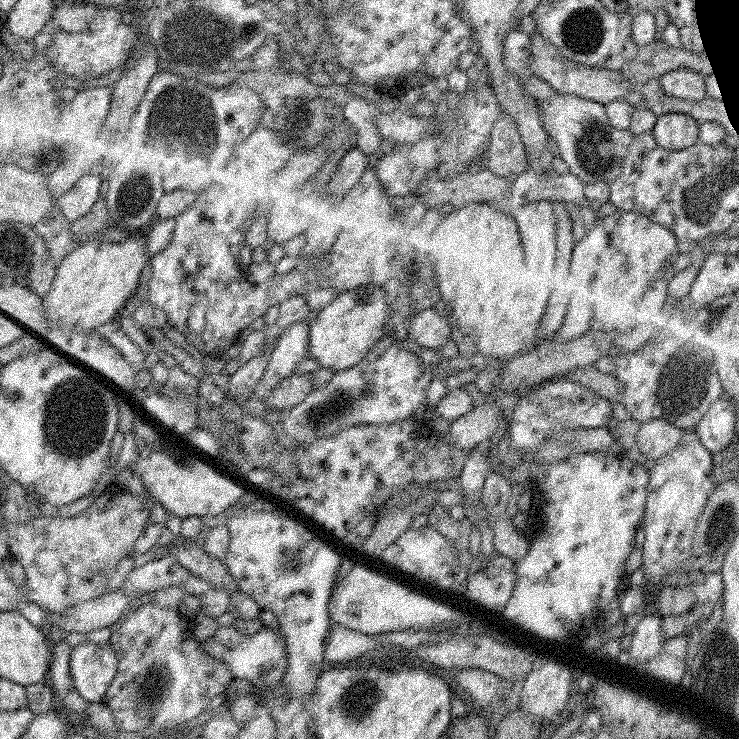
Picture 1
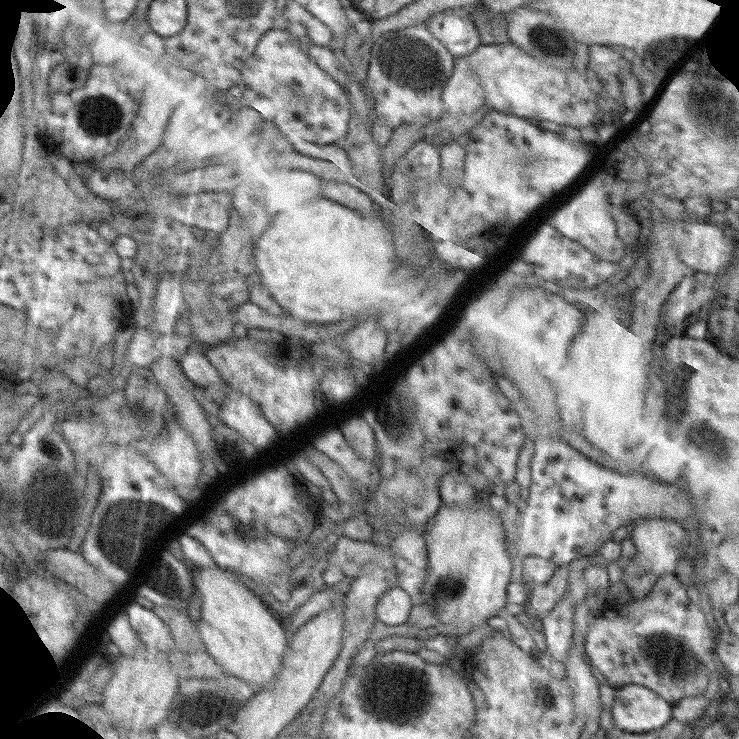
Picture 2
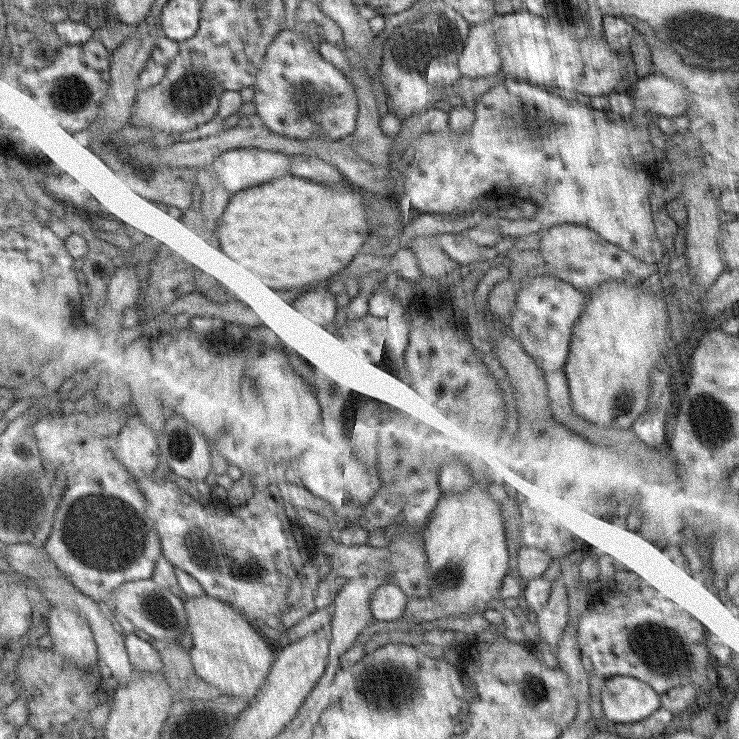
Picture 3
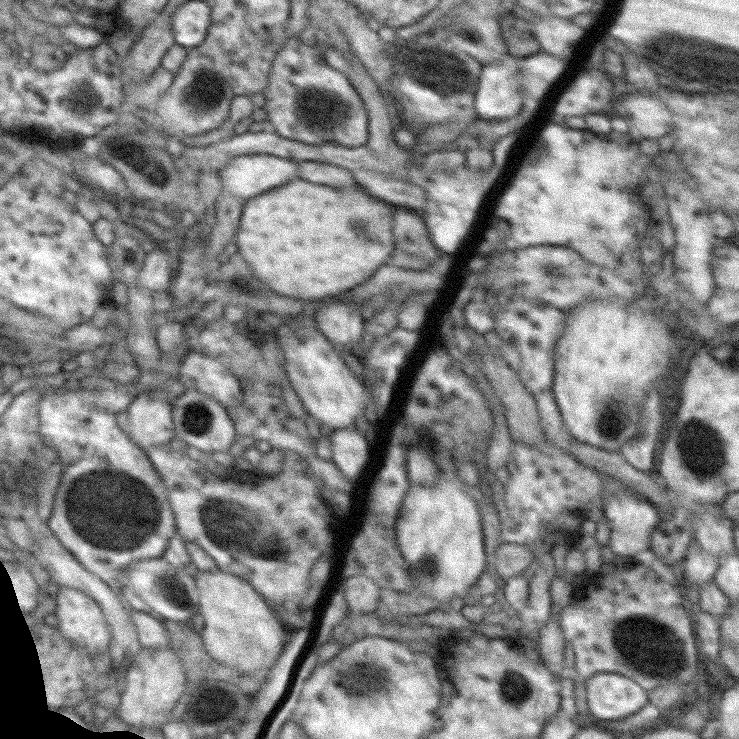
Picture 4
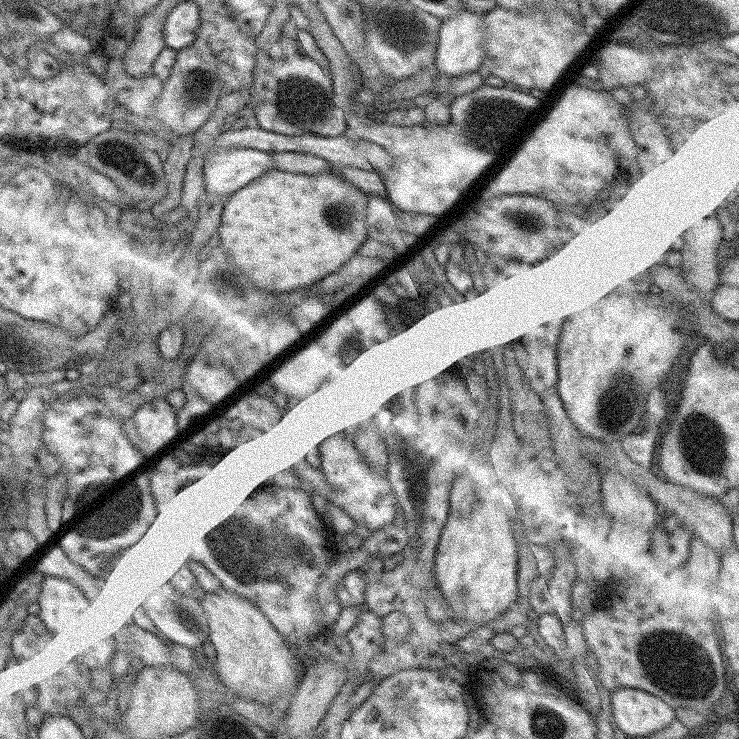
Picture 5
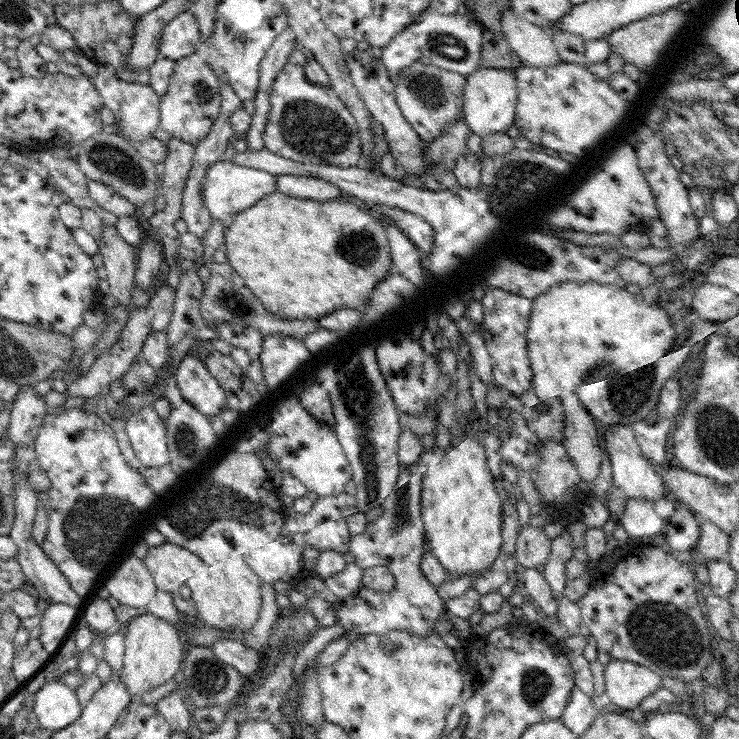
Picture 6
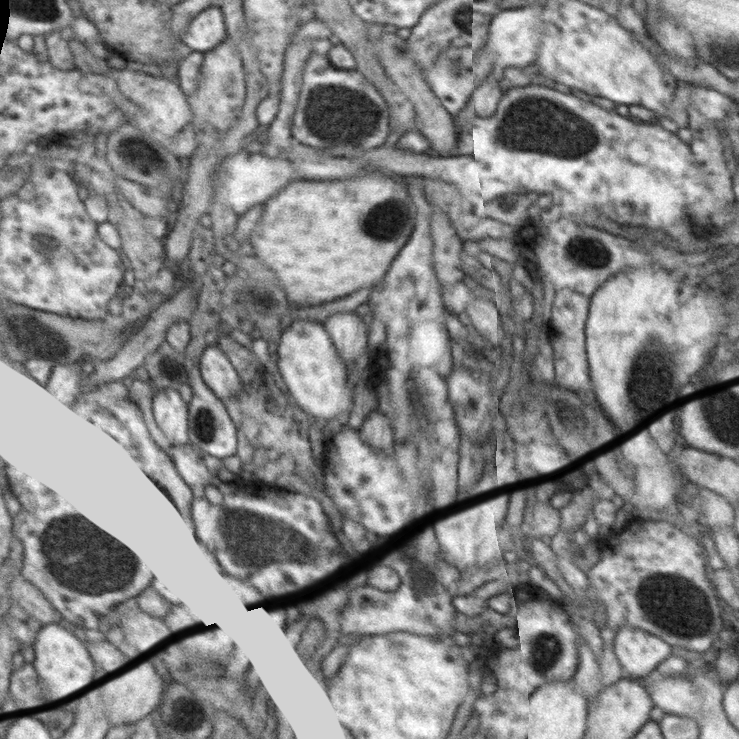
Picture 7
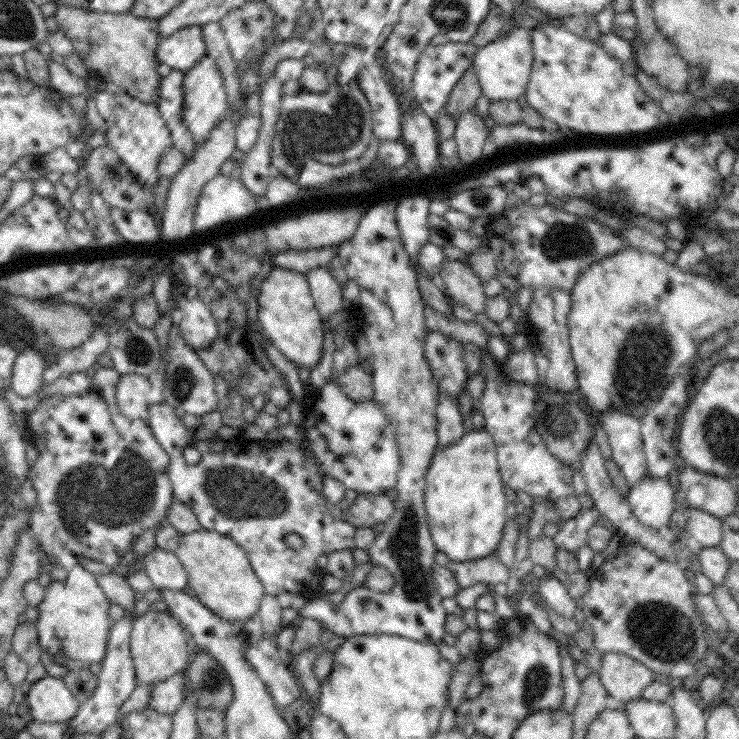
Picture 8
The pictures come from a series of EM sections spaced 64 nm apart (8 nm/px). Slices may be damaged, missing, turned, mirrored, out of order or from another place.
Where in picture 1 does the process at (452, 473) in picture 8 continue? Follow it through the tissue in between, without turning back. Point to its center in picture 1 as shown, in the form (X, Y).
(193, 471)

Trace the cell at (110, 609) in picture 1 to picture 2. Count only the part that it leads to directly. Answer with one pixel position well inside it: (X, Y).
(586, 688)

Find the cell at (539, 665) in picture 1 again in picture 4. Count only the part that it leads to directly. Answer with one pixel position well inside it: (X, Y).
(735, 269)

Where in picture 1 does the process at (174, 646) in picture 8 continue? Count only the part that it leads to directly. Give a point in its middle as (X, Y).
(3, 192)

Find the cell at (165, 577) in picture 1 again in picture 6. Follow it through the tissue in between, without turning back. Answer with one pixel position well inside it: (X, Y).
(561, 550)

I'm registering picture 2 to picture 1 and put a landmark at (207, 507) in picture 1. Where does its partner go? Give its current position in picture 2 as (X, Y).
(501, 573)

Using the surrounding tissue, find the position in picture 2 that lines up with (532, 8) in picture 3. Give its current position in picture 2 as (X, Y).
(516, 38)

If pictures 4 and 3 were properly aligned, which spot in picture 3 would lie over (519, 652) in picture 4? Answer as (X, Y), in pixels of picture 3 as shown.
(538, 656)

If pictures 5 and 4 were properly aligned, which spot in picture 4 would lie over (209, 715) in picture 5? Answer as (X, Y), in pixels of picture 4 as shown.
(196, 685)

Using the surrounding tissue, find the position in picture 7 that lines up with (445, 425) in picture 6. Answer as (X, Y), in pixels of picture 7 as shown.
(503, 416)

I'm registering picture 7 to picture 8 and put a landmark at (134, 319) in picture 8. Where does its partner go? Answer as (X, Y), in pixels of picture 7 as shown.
(165, 338)

